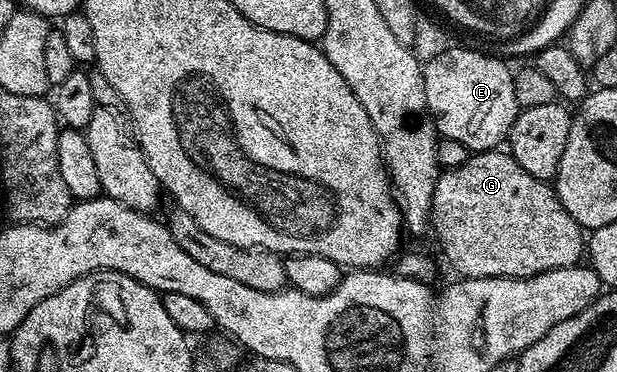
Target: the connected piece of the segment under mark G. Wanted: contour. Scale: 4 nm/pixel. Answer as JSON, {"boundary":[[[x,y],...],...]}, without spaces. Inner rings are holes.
{"boundary":[[[501,148],[484,149],[475,152],[467,161],[460,163],[460,167],[442,169],[439,172],[436,191],[432,195],[430,225],[432,226],[432,233],[434,229],[435,235],[438,236],[438,245],[442,248],[442,253],[446,256],[447,263],[458,272],[455,274],[461,275],[463,278],[531,277],[532,275],[540,275],[544,271],[552,271],[560,267],[579,264],[584,257],[584,230],[581,225],[576,223],[576,219],[572,219],[572,215],[568,215],[564,203],[560,203],[555,186],[528,175],[528,171],[524,171],[524,167],[520,167],[520,163],[516,163],[516,159]]]}

